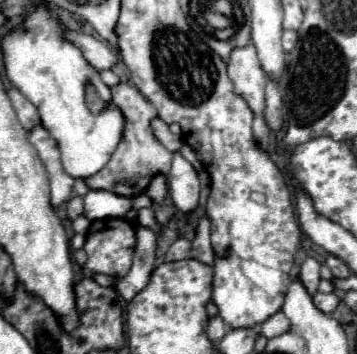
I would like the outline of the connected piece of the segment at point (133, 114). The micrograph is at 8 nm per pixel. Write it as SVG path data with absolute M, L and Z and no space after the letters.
M120 81L116 87L112 87L112 101L110 103L102 101L94 89L88 89L86 103L88 103L92 113L100 113L108 105L114 105L124 115L124 133L122 133L122 139L120 139L112 159L96 175L84 179L90 189L104 189L104 191L112 191L112 193L122 195L122 197L136 197L136 195L146 191L152 177L156 177L160 173L166 175L170 171L172 153L168 149L164 149L154 139L152 129L150 129L150 121L156 117L156 109L152 103L148 103L148 99L144 99L144 95L140 95L140 91L136 91L136 87L132 83Z

